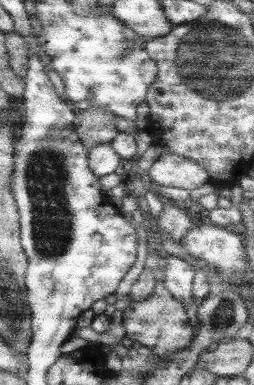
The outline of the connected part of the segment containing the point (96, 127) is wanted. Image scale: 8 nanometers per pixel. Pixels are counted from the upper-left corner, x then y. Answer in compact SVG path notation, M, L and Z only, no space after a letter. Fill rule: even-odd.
M101 108L77 111L74 127L86 150L97 144L110 143L120 130L117 128L115 114Z

